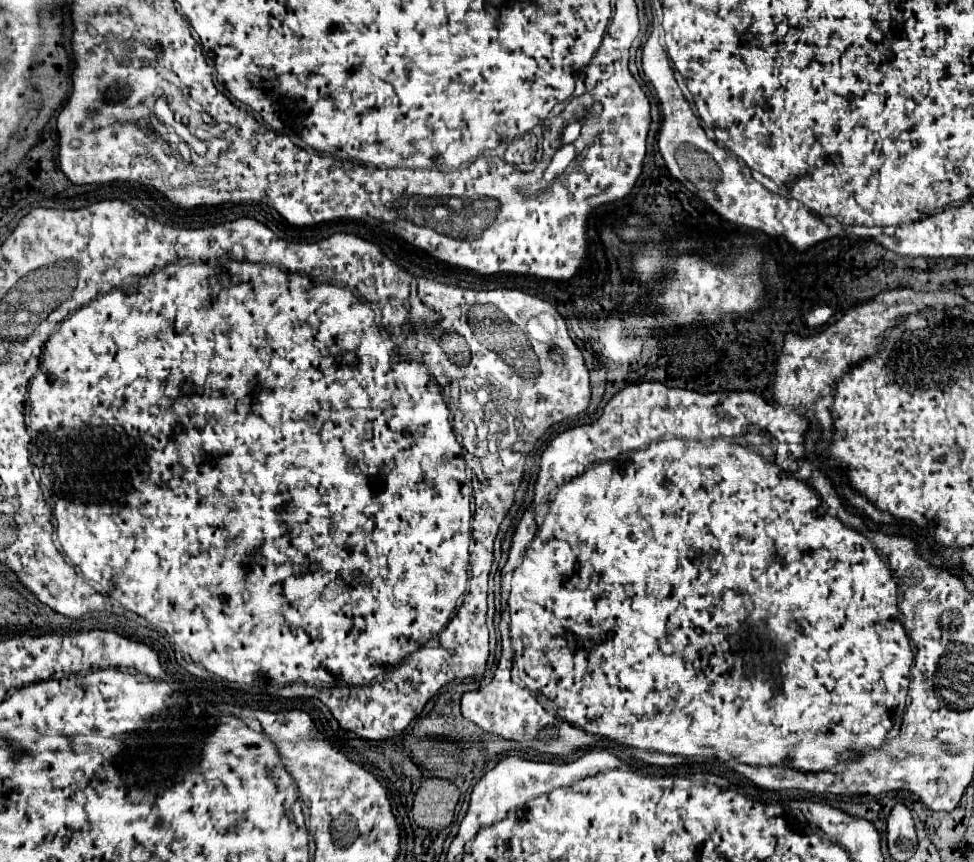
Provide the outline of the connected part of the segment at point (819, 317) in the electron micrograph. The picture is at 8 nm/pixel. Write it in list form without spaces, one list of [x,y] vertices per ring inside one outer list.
[[[818,304],[818,306],[814,306],[806,316],[804,316],[804,322],[808,324],[808,326],[822,326],[824,322],[828,322],[828,318],[834,314],[834,310],[832,308],[828,308],[826,304]]]

